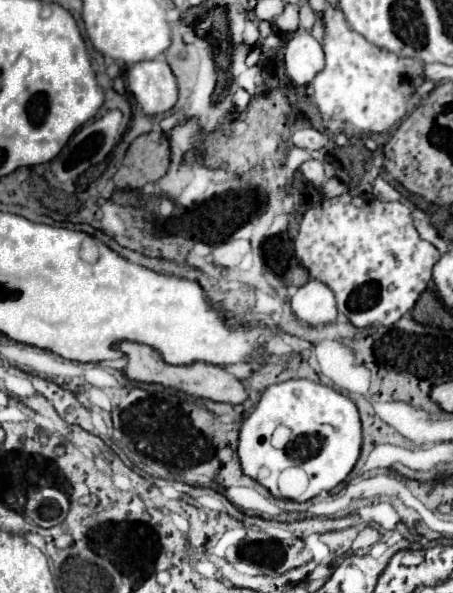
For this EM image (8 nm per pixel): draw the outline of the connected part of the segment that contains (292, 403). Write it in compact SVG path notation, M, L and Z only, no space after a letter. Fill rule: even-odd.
M292 379L284 383L270 385L264 393L262 399L258 401L256 409L244 419L238 435L238 459L242 465L242 473L248 475L250 479L258 481L262 487L266 487L276 499L292 499L292 501L308 501L322 491L334 489L340 481L348 477L352 471L358 455L360 455L360 445L362 445L362 425L360 425L360 415L352 399L346 395L334 391L328 385L314 383L308 379ZM278 425L286 425L292 431L290 443L286 449L274 449L270 439L272 433ZM286 467L300 467L306 475L308 481L288 481L288 485L282 481Z

